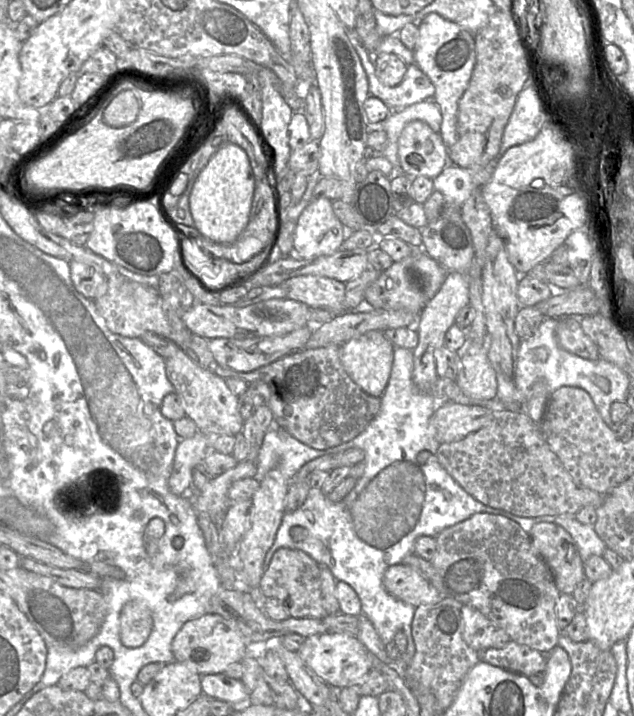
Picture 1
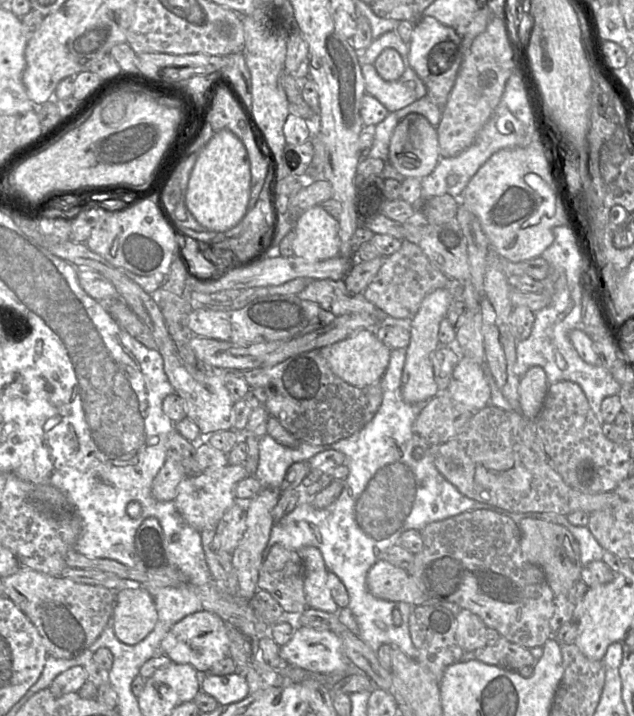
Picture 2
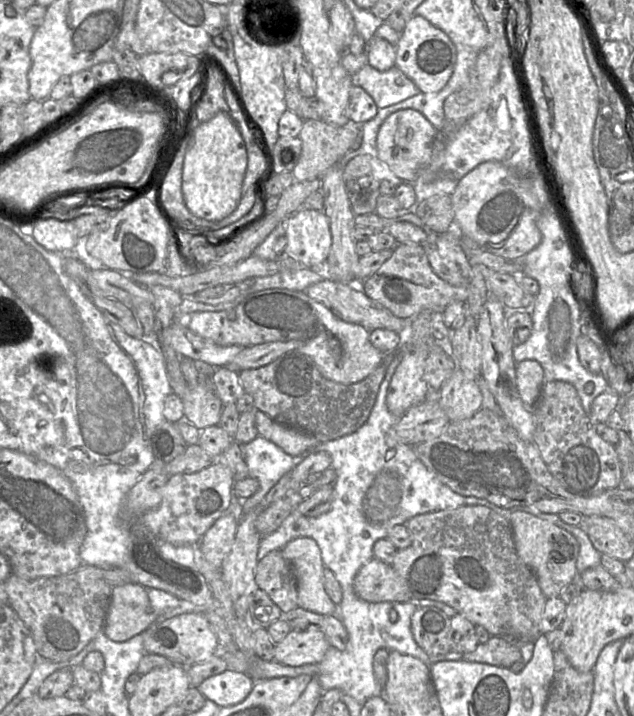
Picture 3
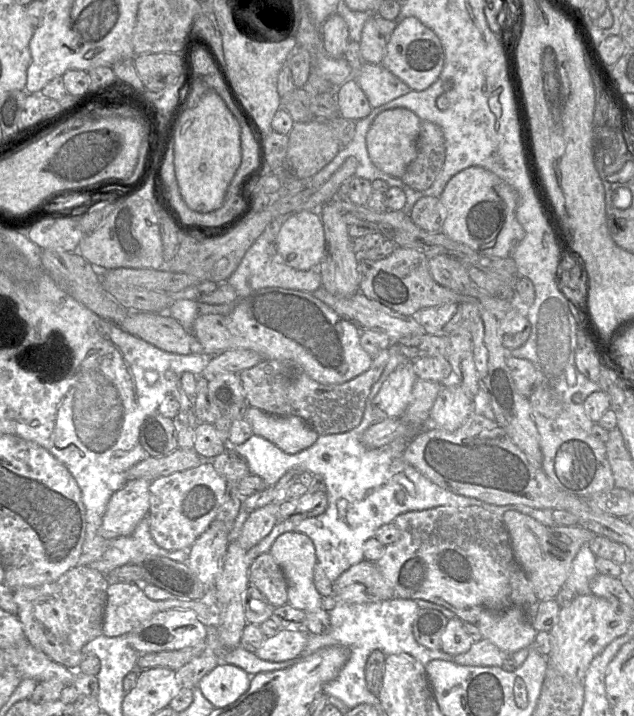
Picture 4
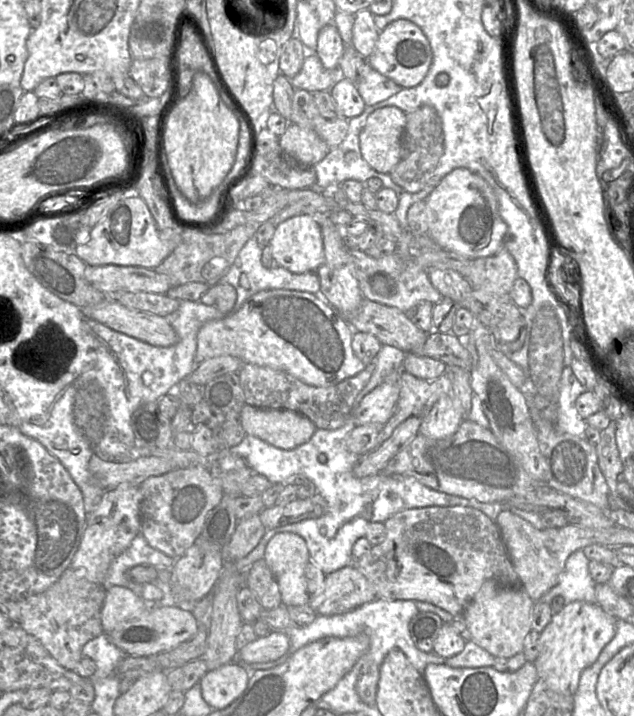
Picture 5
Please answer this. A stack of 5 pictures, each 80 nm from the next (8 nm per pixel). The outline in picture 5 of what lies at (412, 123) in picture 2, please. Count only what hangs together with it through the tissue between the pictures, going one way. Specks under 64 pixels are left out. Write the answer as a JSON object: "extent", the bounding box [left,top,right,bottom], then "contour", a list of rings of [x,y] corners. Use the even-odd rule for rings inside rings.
{"extent":[359,106,406,174],"contour":[[[394,106],[373,111],[359,134],[359,146],[363,159],[374,170],[389,174],[402,157],[401,139],[406,124],[406,113]]]}

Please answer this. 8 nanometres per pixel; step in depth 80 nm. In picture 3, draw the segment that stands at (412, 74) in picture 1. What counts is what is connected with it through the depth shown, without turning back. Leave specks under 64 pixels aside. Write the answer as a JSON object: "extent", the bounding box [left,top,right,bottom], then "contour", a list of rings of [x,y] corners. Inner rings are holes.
{"extent":[353,63,421,108],"contour":[[[367,63],[353,75],[353,82],[371,96],[378,108],[396,104],[421,93],[415,83],[396,66],[379,71]]]}

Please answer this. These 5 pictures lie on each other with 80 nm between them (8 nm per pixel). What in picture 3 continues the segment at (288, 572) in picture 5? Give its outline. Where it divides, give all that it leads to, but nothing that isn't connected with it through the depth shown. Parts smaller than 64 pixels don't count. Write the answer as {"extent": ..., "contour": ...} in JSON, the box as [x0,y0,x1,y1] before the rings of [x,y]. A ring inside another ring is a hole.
{"extent":[281,537,338,616],"contour":[[[299,537],[288,542],[281,552],[295,573],[298,607],[324,616],[337,615],[338,606],[324,588],[325,566],[317,543],[309,537]]]}

